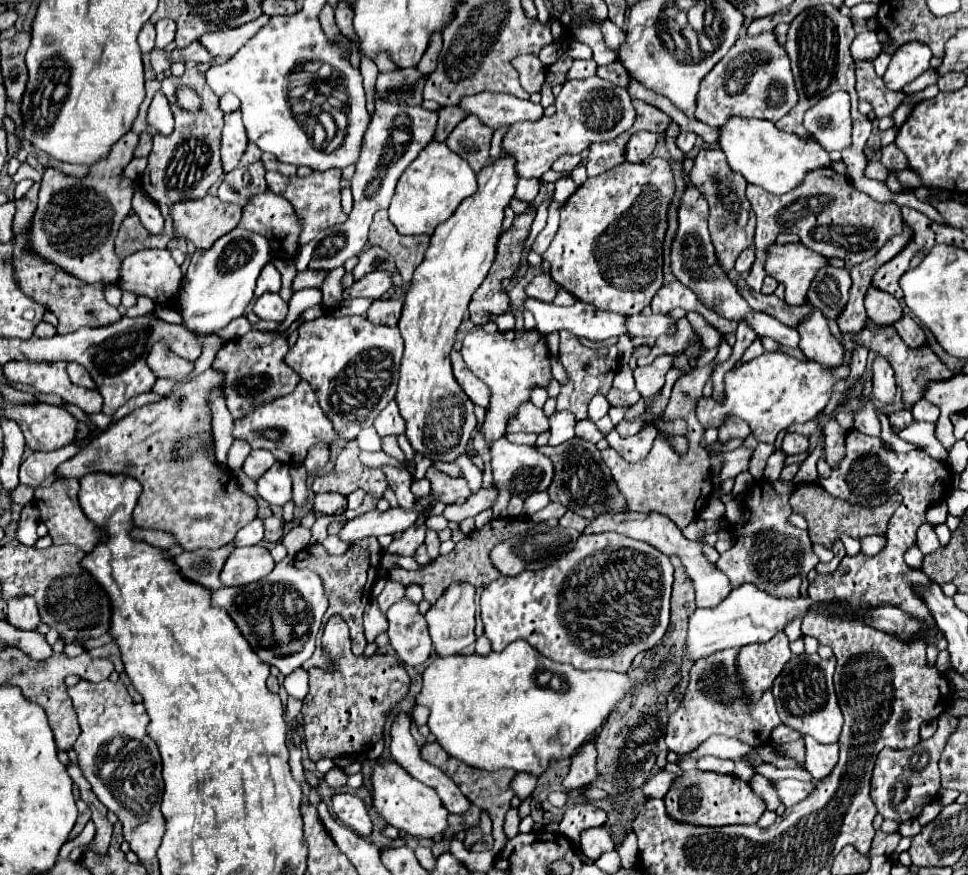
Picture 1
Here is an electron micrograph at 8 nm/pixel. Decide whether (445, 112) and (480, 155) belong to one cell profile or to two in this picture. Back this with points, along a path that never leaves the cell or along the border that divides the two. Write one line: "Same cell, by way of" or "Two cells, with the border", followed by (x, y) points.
Two cells, with the border (446, 142), (448, 135), (450, 135), (450, 133), (452, 133), (452, 131), (458, 126), (458, 123), (461, 123), (467, 116), (470, 115)

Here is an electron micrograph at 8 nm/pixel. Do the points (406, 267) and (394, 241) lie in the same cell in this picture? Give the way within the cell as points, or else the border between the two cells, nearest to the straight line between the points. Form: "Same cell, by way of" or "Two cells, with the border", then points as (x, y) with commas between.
Same cell, by way of (404, 253)

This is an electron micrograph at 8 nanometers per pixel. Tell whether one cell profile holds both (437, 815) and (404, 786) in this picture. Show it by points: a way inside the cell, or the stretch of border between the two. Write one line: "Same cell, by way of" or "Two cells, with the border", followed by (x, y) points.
Same cell, by way of (418, 805)

